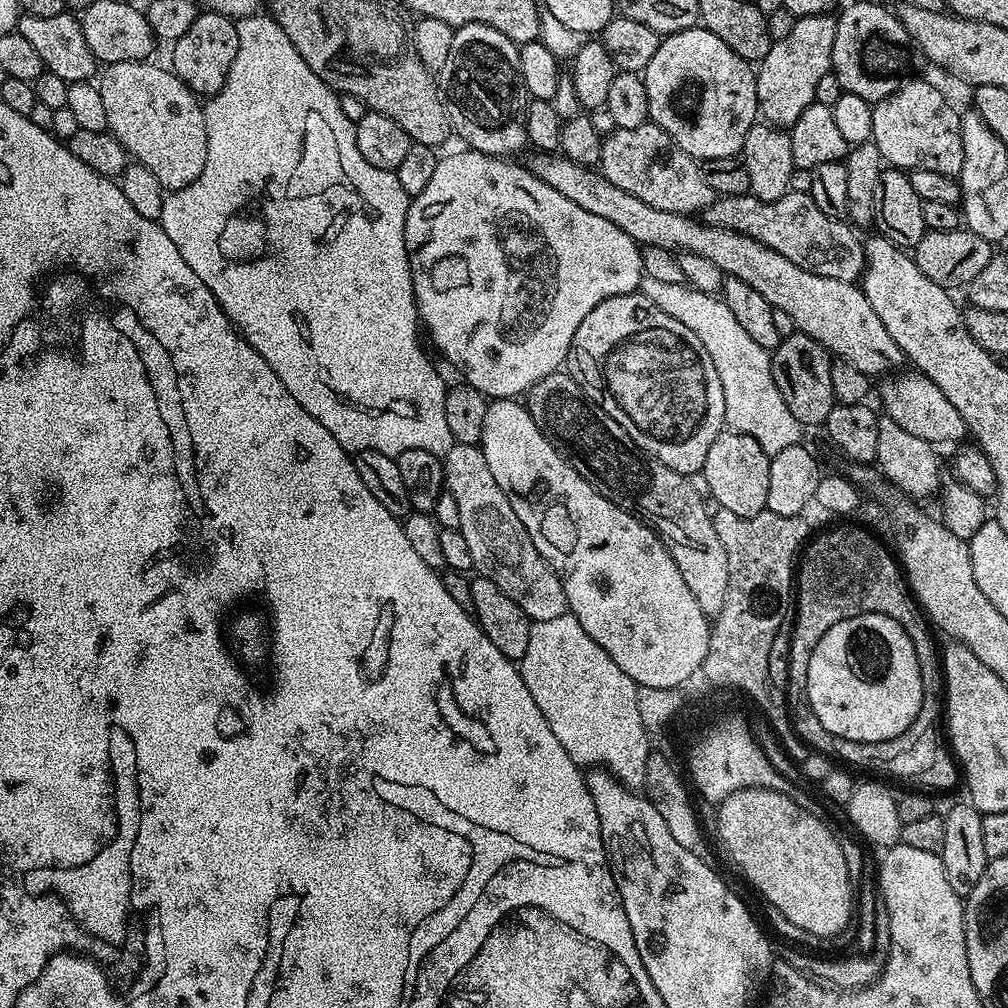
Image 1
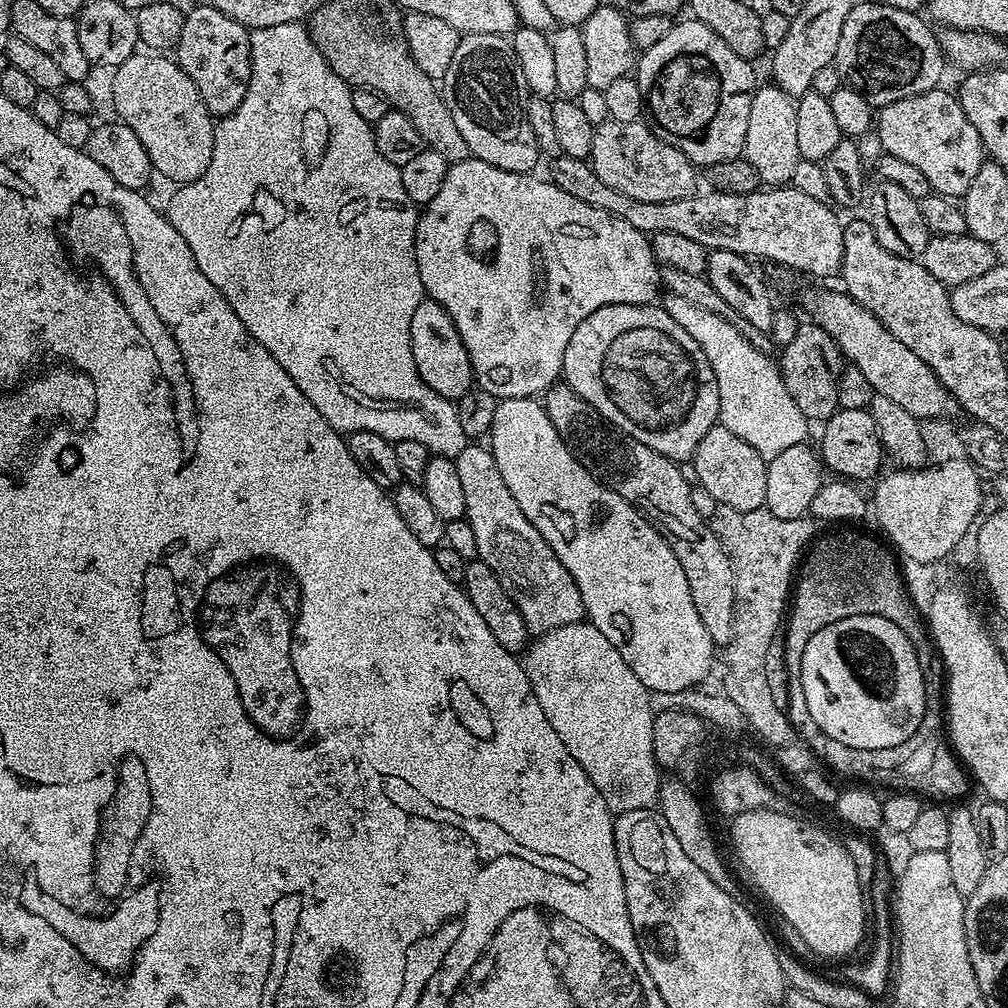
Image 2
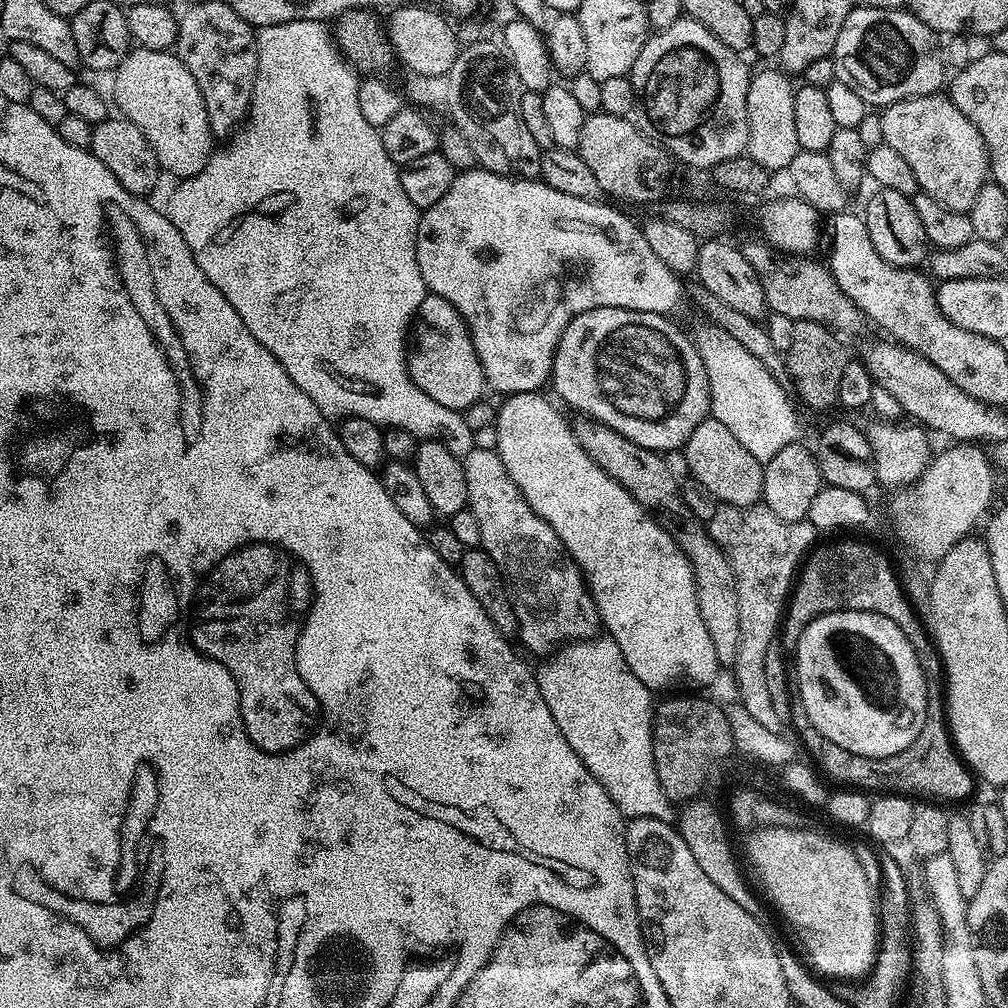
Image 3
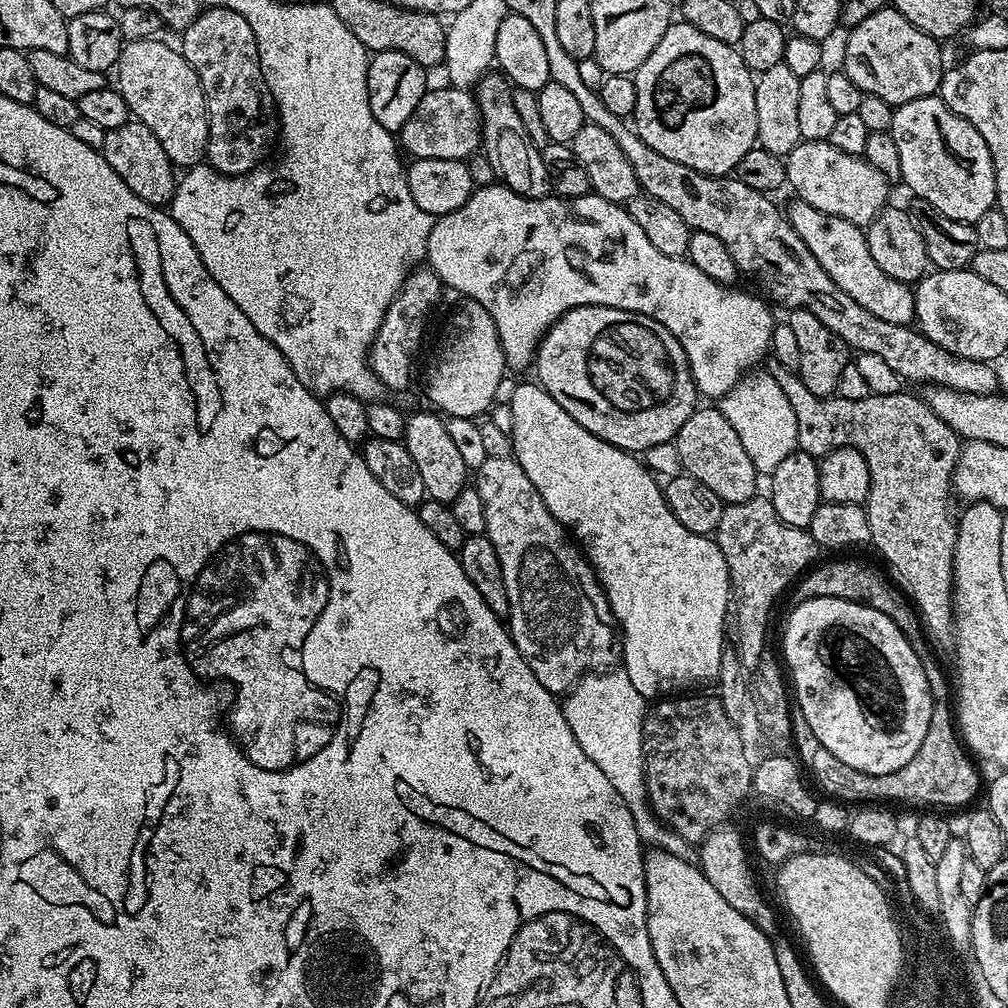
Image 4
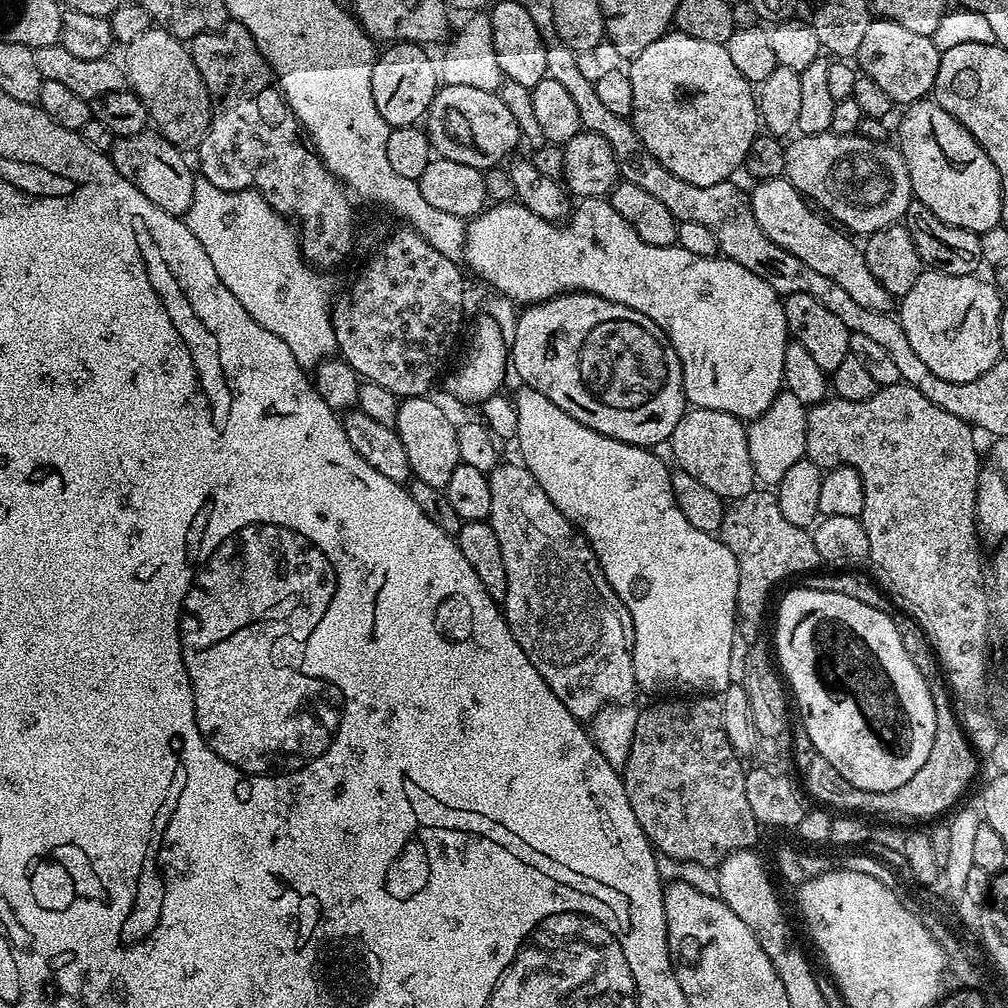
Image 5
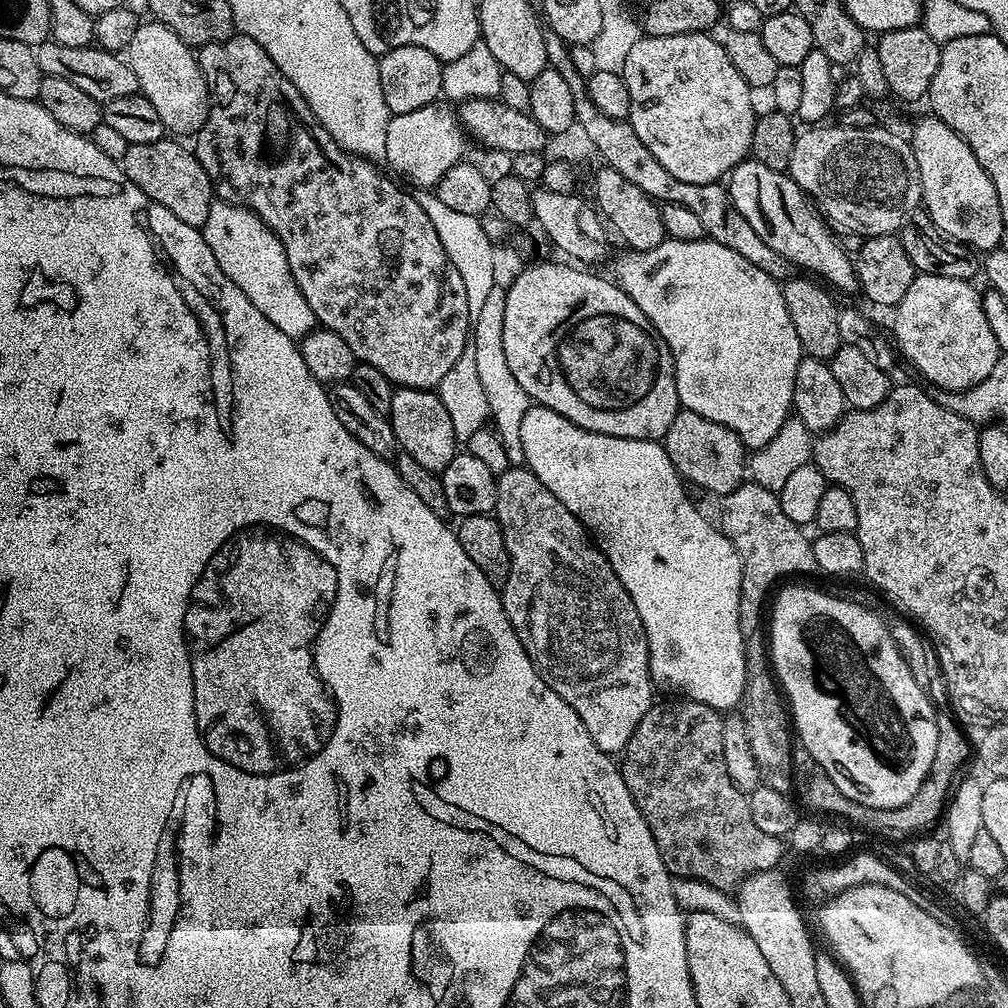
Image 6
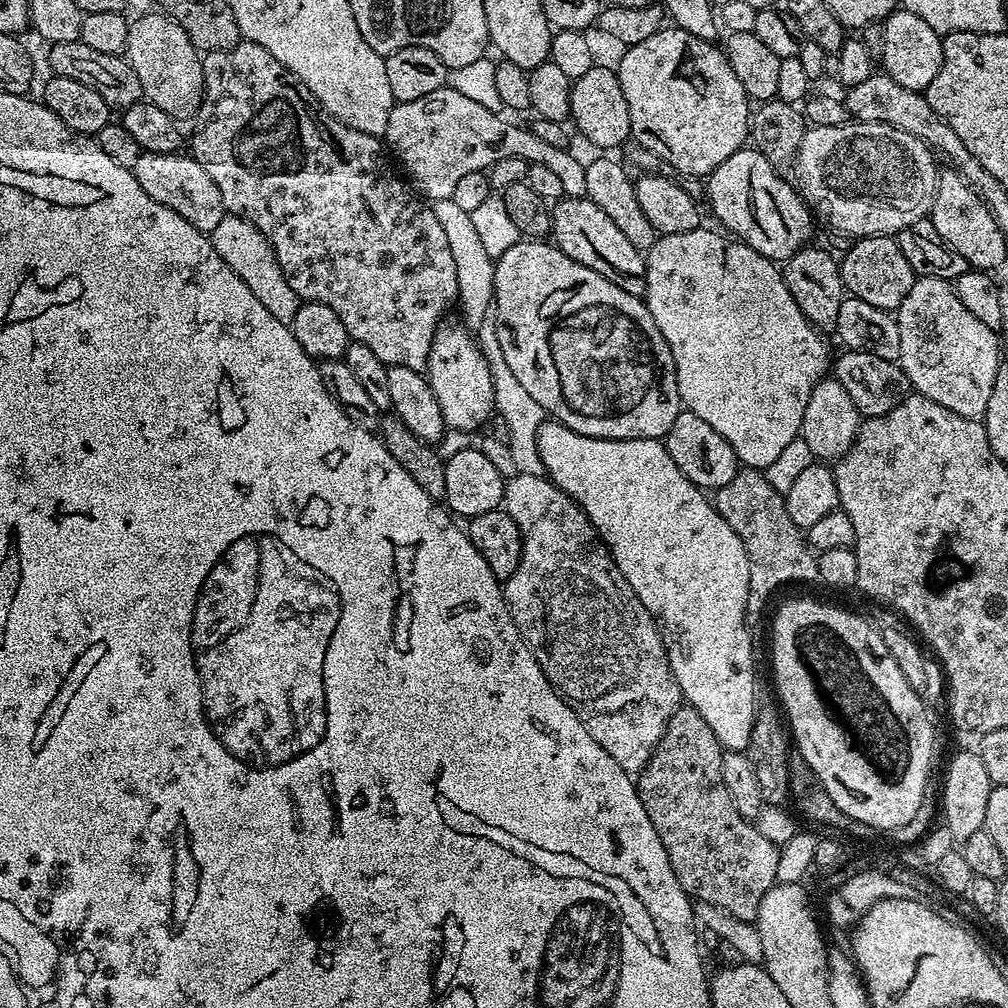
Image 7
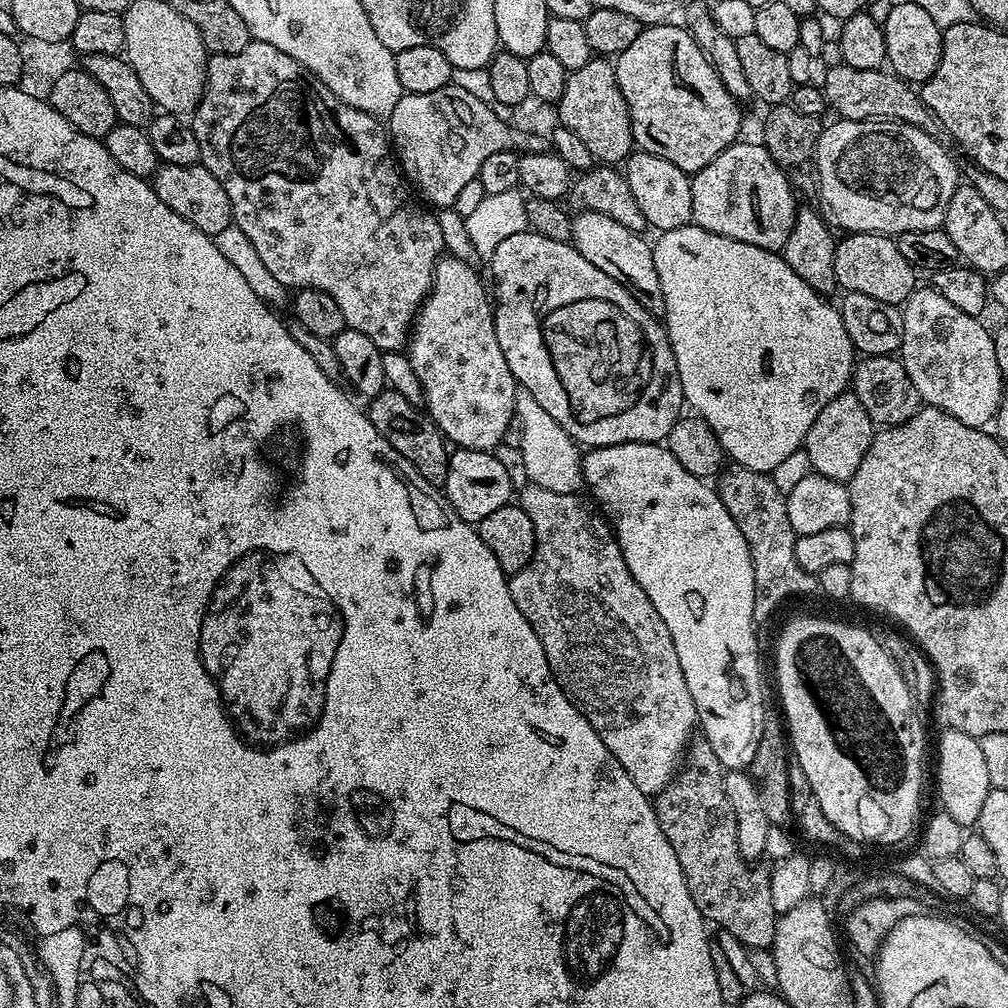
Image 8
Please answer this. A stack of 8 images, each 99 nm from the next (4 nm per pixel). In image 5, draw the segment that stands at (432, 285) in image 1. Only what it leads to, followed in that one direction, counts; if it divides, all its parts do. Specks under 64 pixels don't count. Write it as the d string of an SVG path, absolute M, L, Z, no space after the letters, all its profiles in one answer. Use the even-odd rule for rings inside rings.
M584 198L577 204L580 205L577 208L575 205L571 209L566 222L557 222L540 218L538 214L534 214L534 210L526 210L526 206L519 202L493 203L491 206L485 207L479 216L473 216L467 221L463 259L468 259L473 274L481 276L492 287L492 290L495 290L499 295L508 296L520 306L538 304L541 300L548 300L552 296L566 292L589 292L615 304L630 306L634 310L638 310L638 314L646 314L646 318L650 318L650 322L658 325L666 334L666 338L670 338L670 342L678 354L680 365L684 371L684 398L691 407L722 410L726 414L734 414L739 420L745 422L751 422L760 417L784 388L782 362L786 362L786 346L790 343L790 333L788 319L784 313L784 301L780 293L773 290L770 282L762 282L762 278L758 278L758 274L750 274L750 270L746 270L746 266L738 266L738 262L726 260L719 254L699 256L679 246L663 248L662 246L650 246L650 242L642 242L642 238L638 238L634 226L630 226L630 222L626 222L626 218L622 218L622 214L618 214L618 210L614 210L614 206L607 199Z

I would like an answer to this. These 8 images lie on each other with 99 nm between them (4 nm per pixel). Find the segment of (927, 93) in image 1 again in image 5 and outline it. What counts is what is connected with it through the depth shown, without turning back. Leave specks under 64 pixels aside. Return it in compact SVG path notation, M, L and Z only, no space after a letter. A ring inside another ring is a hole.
M925 98L916 100L903 109L904 117L894 132L900 135L898 147L902 158L906 162L906 170L910 170L912 194L915 199L927 206L934 215L942 218L950 226L958 226L962 230L971 232L985 232L1001 227L1002 221L1002 190L1000 189L1000 175L990 162L986 150L971 136L961 124L942 106L936 104L935 99Z

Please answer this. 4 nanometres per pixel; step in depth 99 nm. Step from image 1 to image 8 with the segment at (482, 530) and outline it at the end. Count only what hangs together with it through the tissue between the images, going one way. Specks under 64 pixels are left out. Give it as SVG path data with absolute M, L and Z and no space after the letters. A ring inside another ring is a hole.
M531 482L519 489L518 503L522 510L526 510L526 514L530 514L530 522L534 522L536 545L534 558L530 558L528 565L520 572L511 573L506 591L512 595L512 607L519 610L520 616L526 618L528 625L534 626L533 633L538 634L537 641L542 642L542 650L546 650L546 662L550 666L552 676L560 684L560 689L579 708L581 714L590 722L590 726L594 726L598 738L606 742L606 750L610 750L610 754L618 758L622 770L630 774L634 786L638 786L638 790L642 790L644 796L654 798L672 783L677 775L682 755L693 739L692 727L695 729L698 724L694 698L690 698L686 678L682 678L682 666L678 663L678 653L674 651L674 638L670 638L670 630L666 630L666 622L658 618L658 610L654 610L654 602L646 598L646 590L642 590L642 586L634 582L634 574L630 574L626 566L626 558L622 558L622 550L618 546L616 533L613 532L611 524L591 503L583 504L580 498L579 495L570 492L546 490Z

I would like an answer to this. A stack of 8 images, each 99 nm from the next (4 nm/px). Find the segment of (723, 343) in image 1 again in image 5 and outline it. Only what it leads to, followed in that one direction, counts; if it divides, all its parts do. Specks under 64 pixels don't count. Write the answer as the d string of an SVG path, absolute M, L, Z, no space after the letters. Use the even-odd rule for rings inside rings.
M782 390L774 398L772 405L747 425L750 462L754 466L754 474L761 485L779 484L782 477L786 475L786 470L794 466L794 462L805 459L807 417L806 405L798 402L794 394Z

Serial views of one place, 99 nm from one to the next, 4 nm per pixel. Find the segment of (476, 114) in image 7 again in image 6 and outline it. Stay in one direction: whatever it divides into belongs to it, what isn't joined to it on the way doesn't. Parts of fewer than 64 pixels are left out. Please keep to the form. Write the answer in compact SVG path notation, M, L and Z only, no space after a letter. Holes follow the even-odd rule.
M442 102L428 104L420 107L418 110L412 110L407 114L391 115L385 123L384 130L384 155L385 163L393 169L390 169L397 177L402 176L411 182L411 187L420 190L433 189L438 181L441 180L456 164L463 161L466 152L466 134L458 119L457 113L444 106Z

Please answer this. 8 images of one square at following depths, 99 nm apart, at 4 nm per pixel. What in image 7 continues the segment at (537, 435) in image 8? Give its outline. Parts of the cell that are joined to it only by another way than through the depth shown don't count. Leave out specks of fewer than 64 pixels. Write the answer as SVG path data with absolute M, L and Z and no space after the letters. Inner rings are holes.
M484 320L476 329L476 337L477 344L490 366L491 378L494 382L494 390L496 391L495 414L501 415L507 423L510 434L507 448L510 450L510 455L514 457L514 466L517 472L539 476L544 472L544 463L538 454L536 435L546 419L545 410L542 406L538 406L538 402L534 402L534 398L530 398L530 394L526 394L522 382L511 373L510 366L507 365L502 355L502 348L498 343L495 321Z

